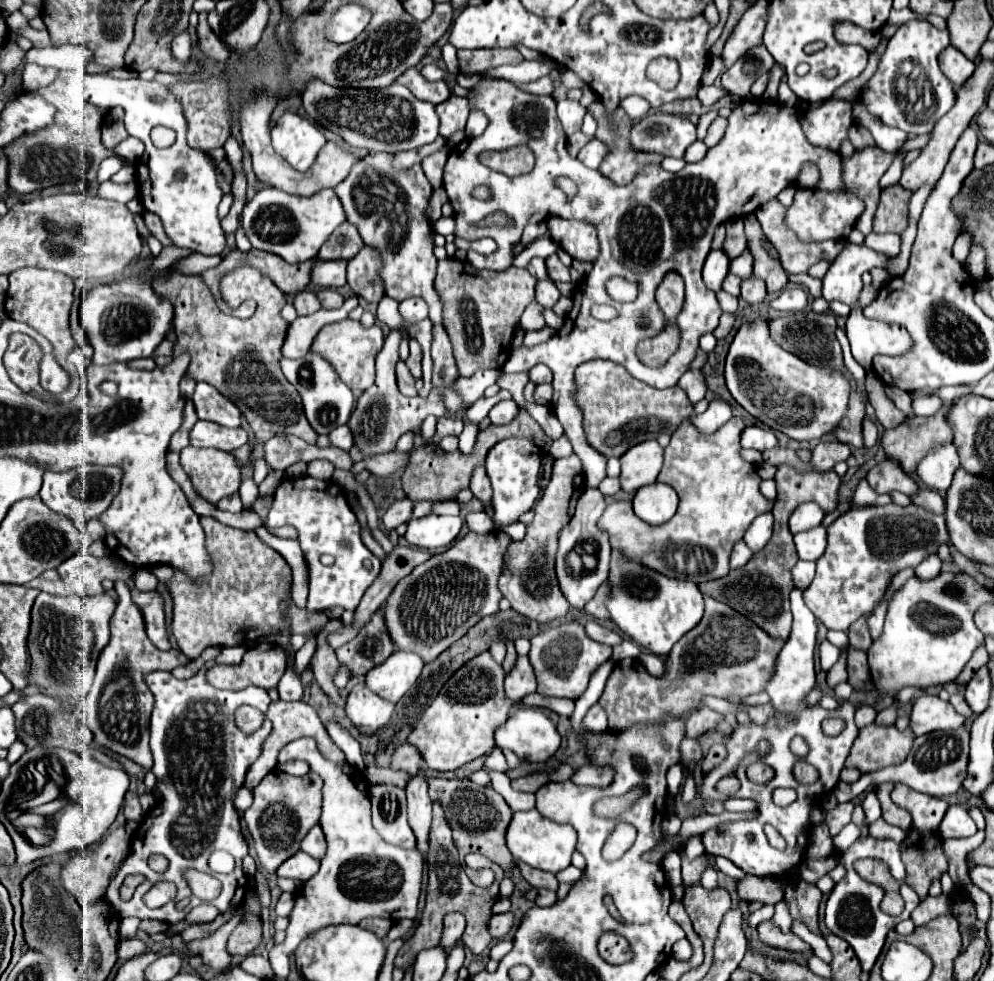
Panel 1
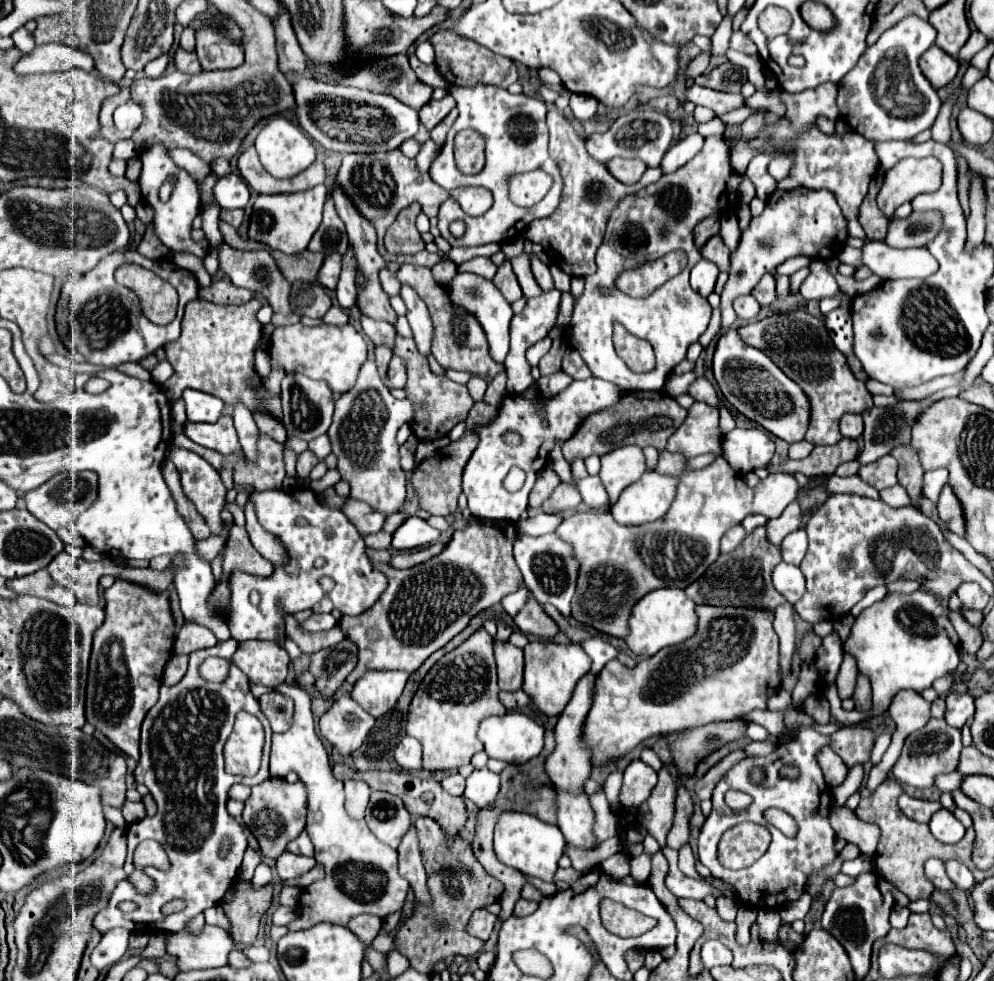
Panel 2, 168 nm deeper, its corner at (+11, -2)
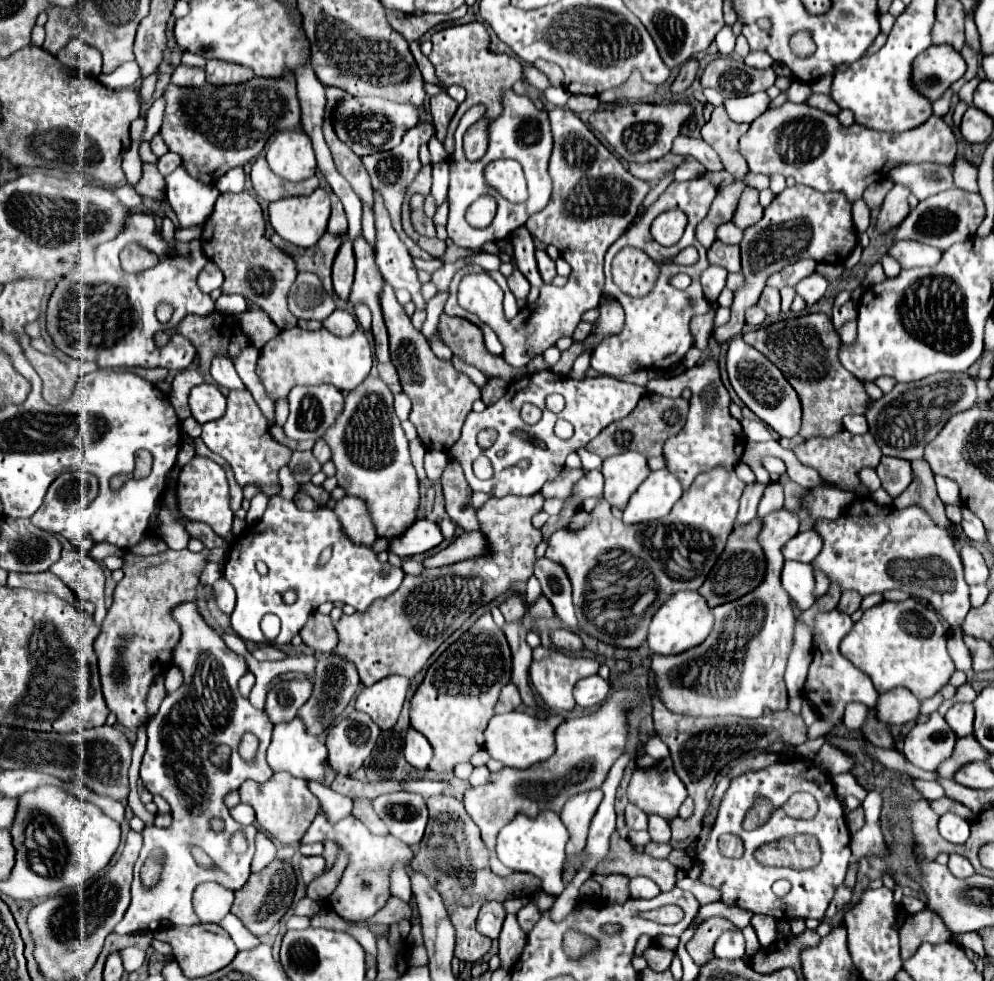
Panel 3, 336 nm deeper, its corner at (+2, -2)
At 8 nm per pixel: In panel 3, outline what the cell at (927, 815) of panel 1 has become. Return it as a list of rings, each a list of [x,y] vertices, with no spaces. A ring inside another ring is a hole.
[[[942,797],[942,799],[938,799],[938,801],[932,801],[930,807],[936,811],[936,815],[944,815],[946,811],[952,811],[952,813],[956,813],[956,815],[960,815],[960,817],[968,817],[968,815],[972,813],[970,809],[966,809],[964,805],[956,803],[956,801],[948,799],[948,797]]]

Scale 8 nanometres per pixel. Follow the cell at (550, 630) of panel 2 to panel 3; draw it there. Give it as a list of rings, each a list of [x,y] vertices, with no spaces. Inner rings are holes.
[[[552,629],[550,639],[558,649],[564,649],[564,651],[574,651],[576,653],[576,651],[582,651],[582,647],[584,647],[582,639],[568,629]]]

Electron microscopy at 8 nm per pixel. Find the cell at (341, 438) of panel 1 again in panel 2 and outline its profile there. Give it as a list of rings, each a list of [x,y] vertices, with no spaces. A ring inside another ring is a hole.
[[[321,435],[321,437],[315,437],[311,443],[309,443],[309,449],[317,455],[317,459],[325,459],[329,453],[331,453],[331,443],[329,443],[329,437],[327,435]]]

